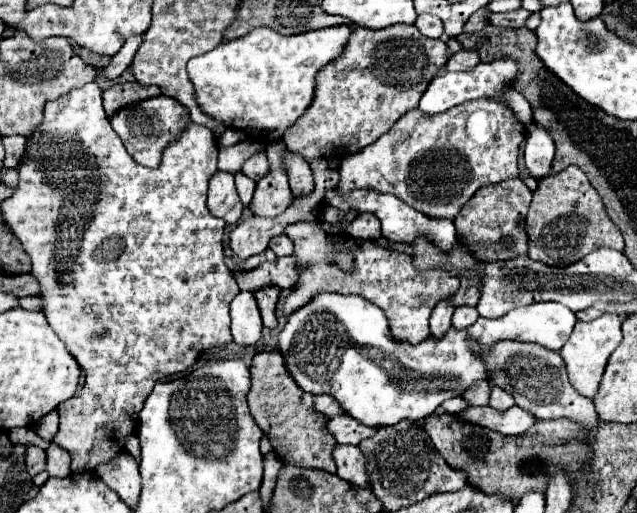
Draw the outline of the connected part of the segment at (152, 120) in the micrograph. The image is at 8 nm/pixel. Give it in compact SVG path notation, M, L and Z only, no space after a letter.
M156 96L156 98L148 98L142 102L136 102L134 106L128 104L122 110L118 110L112 118L110 124L114 128L114 132L122 138L124 148L128 150L128 154L138 160L142 166L158 166L160 164L160 154L162 150L168 146L168 142L172 142L180 128L182 122L188 118L188 110L186 106L178 104L178 100L170 98L170 96Z

